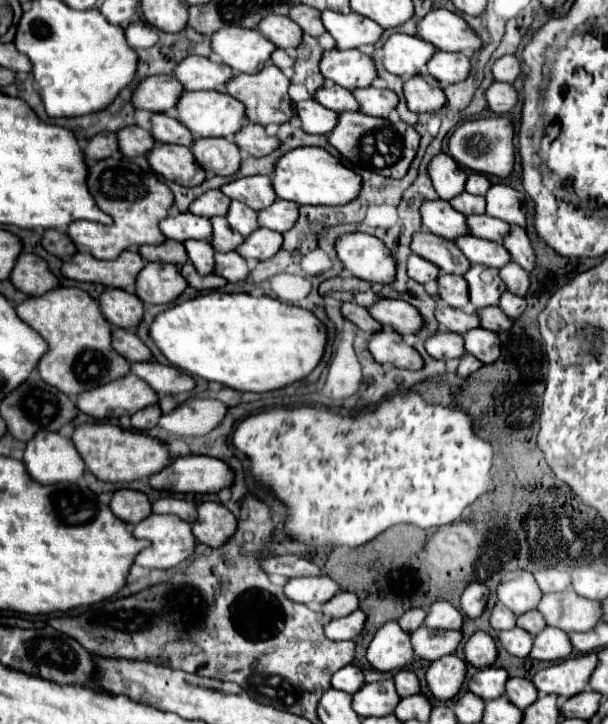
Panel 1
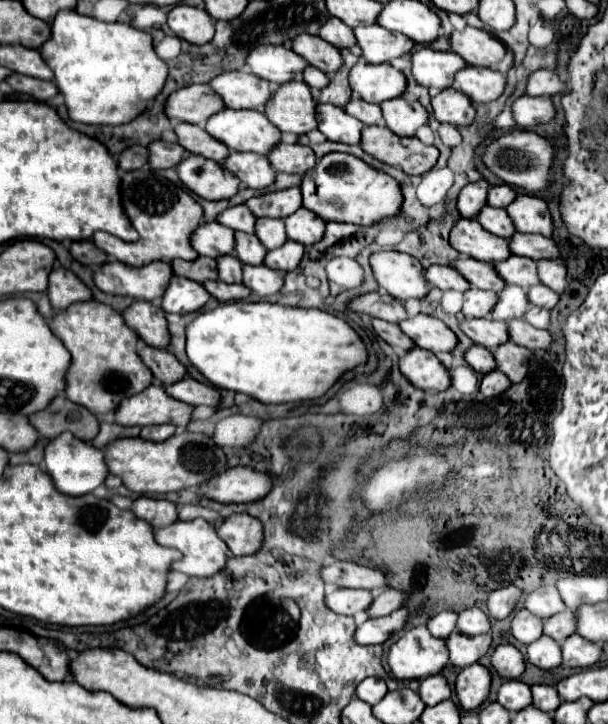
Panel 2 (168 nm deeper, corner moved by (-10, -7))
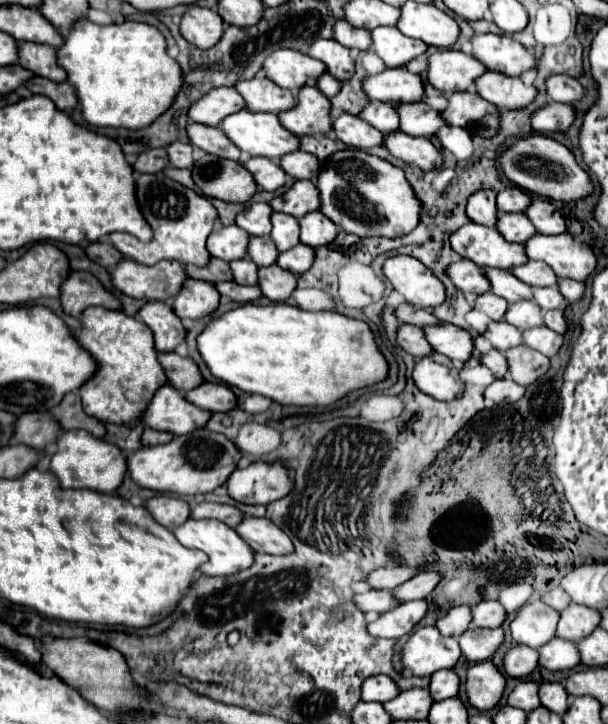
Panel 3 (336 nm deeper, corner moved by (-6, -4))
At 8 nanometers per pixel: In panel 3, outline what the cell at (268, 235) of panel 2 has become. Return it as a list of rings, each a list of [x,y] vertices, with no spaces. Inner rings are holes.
[[[272,213],[270,239],[276,243],[278,251],[288,251],[298,241],[298,219],[286,213]]]

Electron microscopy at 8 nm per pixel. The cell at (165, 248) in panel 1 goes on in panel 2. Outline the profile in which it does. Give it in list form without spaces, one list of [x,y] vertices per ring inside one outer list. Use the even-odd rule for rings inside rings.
[[[200,256],[198,260],[174,260],[172,262],[174,274],[194,280],[194,282],[206,282],[206,280],[218,280],[218,268],[216,268],[216,260],[214,258],[206,258]]]

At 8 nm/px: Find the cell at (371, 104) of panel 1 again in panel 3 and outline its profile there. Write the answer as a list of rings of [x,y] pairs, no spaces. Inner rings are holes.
[[[398,103],[396,111],[400,115],[400,131],[416,137],[430,137],[438,133],[444,125],[442,115],[428,107],[426,103]]]

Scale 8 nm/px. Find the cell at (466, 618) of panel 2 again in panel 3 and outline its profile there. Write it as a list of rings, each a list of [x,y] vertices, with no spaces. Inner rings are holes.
[[[480,601],[478,605],[472,607],[472,627],[482,627],[482,629],[494,629],[500,627],[506,619],[506,611],[498,601]]]

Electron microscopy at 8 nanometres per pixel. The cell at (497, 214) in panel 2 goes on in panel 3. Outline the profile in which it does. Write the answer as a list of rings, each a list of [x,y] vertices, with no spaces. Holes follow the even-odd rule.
[[[498,213],[496,229],[504,235],[506,241],[522,243],[526,237],[532,237],[536,233],[534,225],[524,217],[524,213]]]

